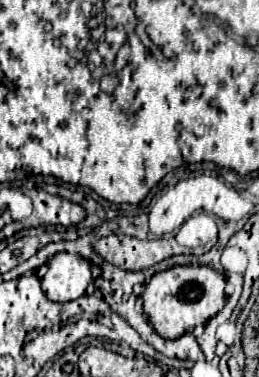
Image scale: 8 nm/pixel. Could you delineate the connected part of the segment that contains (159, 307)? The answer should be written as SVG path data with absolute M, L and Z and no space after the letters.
M204 264L174 266L166 272L154 274L152 280L144 286L142 292L144 312L148 314L150 324L162 338L174 340L180 338L184 332L192 332L196 326L206 324L224 308L226 302L224 286L226 278L210 266Z

